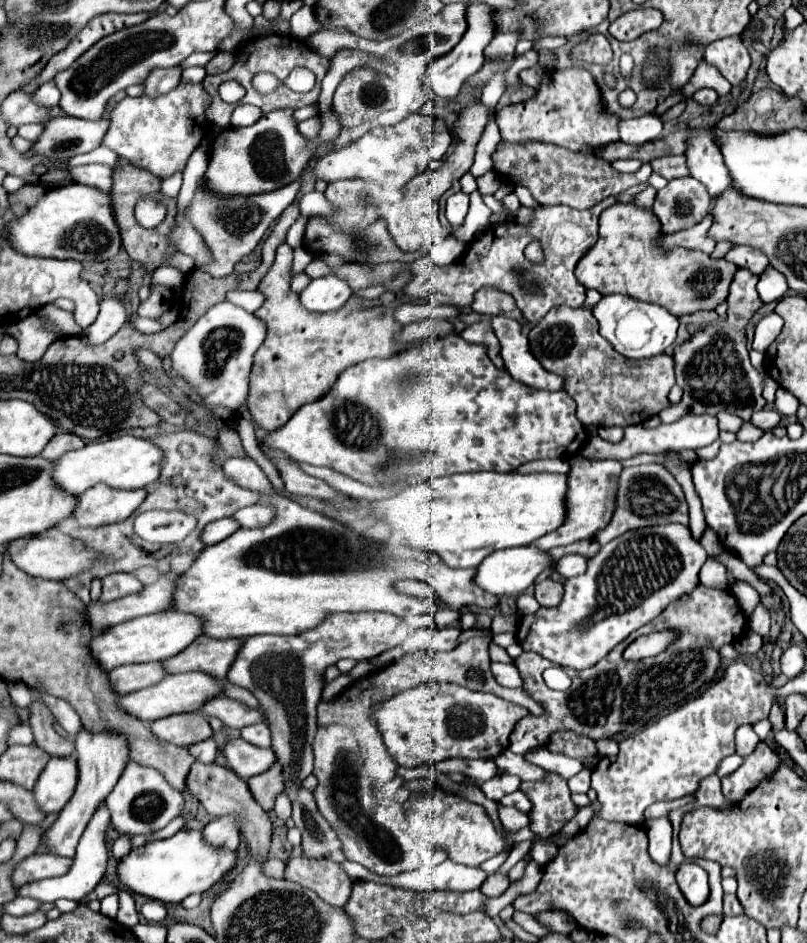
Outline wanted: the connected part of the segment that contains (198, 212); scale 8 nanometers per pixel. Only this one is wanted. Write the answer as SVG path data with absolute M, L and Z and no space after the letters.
M291 182L269 194L257 194L257 196L249 196L249 198L239 196L233 200L209 200L209 196L205 196L205 192L197 190L193 204L187 210L187 218L191 220L195 230L203 236L203 240L207 242L207 246L213 252L213 262L199 266L199 270L203 270L211 276L231 274L233 266L243 256L253 252L253 248L259 244L259 240L263 238L263 234L267 232L271 222L277 220L289 204L293 204L299 188L301 188L299 182Z

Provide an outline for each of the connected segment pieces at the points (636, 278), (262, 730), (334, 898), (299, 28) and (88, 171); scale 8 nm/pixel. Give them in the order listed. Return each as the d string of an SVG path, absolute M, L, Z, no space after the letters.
M635 204L605 208L599 216L599 240L575 268L579 284L597 290L603 296L617 292L635 300L653 302L669 308L669 312L677 316L695 310L715 310L727 298L737 266L727 260L713 260L701 250L675 248L669 254L657 252L657 246L653 244L657 232L661 232L657 218Z
M257 722L251 726L245 726L241 730L241 738L247 740L249 744L261 746L261 748L269 748L271 746L271 730L265 722Z
M291 858L285 868L285 880L297 882L319 894L331 906L343 906L349 900L351 878L341 870L339 864L319 858Z
M303 6L299 8L291 20L289 20L289 26L291 26L291 34L299 40L305 40L309 38L311 34L315 32L321 32L321 30L331 30L331 32L347 32L345 28L335 28L335 26L325 26L325 24L319 24L315 12L311 6Z
M87 164L85 168L71 168L73 180L85 186L93 186L103 194L111 194L113 188L113 168L105 164Z

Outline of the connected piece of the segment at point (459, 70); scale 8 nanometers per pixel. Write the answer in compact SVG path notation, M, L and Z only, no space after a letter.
M475 2L469 4L467 20L469 20L469 28L467 28L463 40L451 52L433 58L427 66L425 84L431 88L433 96L455 98L459 94L461 84L465 82L465 78L475 74L483 66L483 48L493 38L493 28L491 28L491 20L489 20L489 6L487 4L475 4Z

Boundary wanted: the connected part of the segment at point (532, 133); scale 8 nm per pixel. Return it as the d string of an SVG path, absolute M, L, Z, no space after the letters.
M583 68L555 72L551 74L551 78L547 74L537 90L537 96L521 104L511 104L497 112L497 124L505 142L523 144L537 140L563 146L575 152L583 152L585 148L599 148L619 140L619 118L605 114L599 96L599 86L595 84L593 76Z

